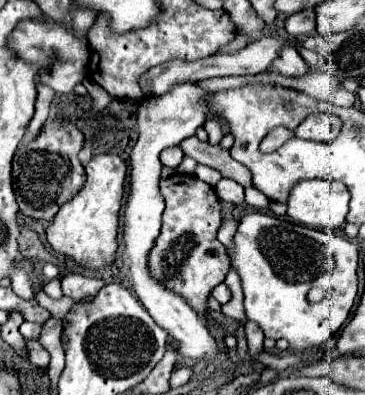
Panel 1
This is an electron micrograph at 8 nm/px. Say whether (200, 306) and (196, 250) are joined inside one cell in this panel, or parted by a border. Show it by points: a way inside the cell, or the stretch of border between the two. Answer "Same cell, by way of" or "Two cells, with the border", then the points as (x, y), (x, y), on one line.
Same cell, by way of (199, 278)

